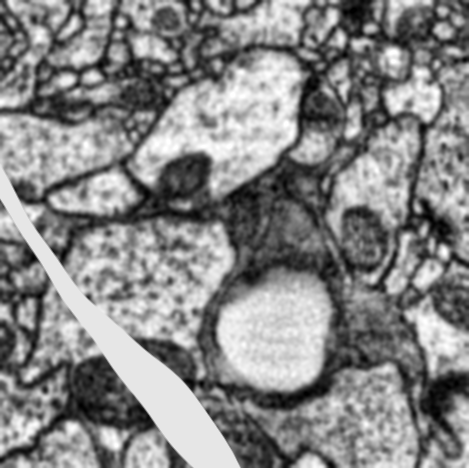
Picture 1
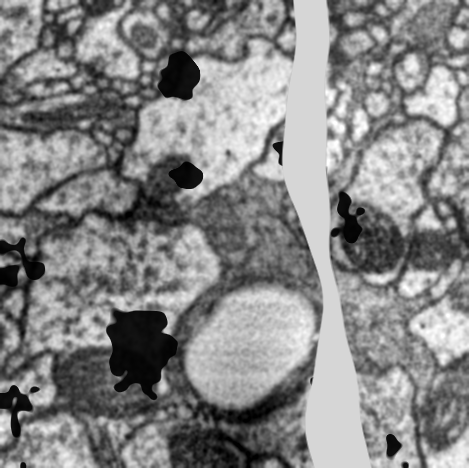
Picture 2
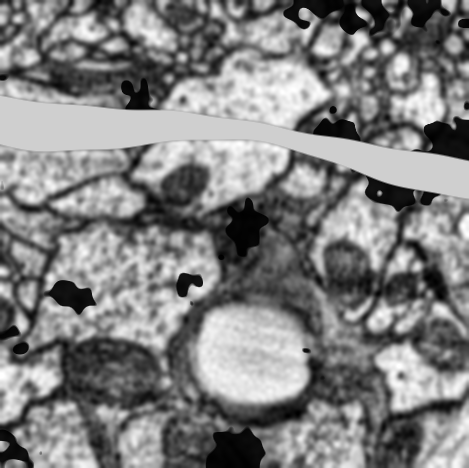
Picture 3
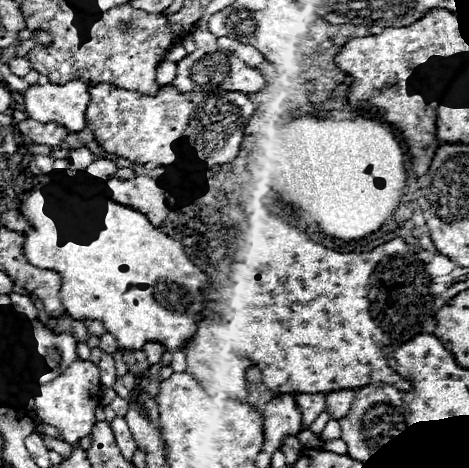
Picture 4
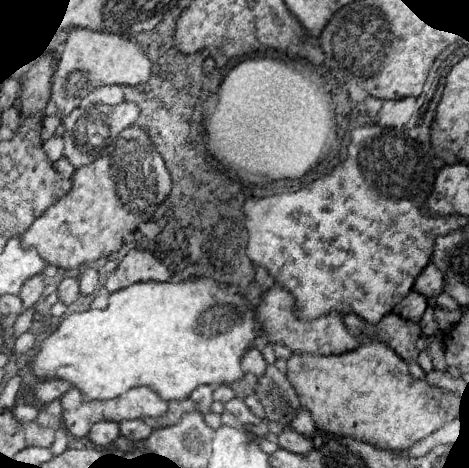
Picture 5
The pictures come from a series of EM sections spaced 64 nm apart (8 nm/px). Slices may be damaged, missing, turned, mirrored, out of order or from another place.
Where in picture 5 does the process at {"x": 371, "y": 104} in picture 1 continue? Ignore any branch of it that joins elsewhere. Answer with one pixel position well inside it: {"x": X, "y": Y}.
{"x": 68, "y": 291}

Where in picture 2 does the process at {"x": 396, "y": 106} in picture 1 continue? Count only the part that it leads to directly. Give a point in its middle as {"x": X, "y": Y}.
{"x": 437, "y": 100}

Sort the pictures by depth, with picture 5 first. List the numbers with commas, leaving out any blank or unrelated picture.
5, 4, 2, 3, 1

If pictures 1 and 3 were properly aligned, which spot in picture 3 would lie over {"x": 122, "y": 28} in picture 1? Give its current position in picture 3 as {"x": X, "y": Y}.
{"x": 128, "y": 13}

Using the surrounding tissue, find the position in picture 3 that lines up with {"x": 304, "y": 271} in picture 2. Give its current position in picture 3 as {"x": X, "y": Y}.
{"x": 301, "y": 297}

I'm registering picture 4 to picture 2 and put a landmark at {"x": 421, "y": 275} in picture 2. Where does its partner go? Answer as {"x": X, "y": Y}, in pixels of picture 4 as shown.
{"x": 238, "y": 75}

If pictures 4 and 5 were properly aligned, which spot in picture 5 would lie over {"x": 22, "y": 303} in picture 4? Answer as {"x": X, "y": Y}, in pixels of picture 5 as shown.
{"x": 135, "y": 428}

